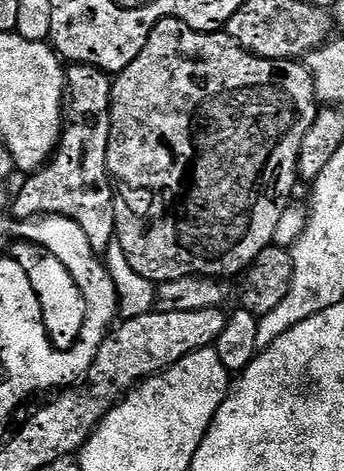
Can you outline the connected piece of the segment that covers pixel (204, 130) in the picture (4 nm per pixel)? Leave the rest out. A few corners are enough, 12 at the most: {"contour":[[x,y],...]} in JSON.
{"contour":[[162,18],[112,84],[116,236],[153,284],[276,241],[307,65]]}

